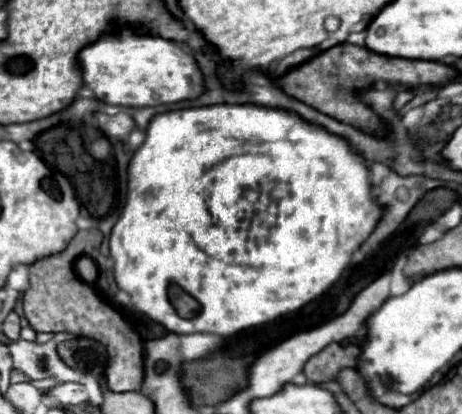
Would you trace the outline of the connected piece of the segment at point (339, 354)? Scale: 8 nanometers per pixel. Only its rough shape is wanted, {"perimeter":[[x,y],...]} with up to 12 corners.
{"perimeter":[[327,345],[303,373],[309,383],[335,379],[355,367],[357,345]]}

